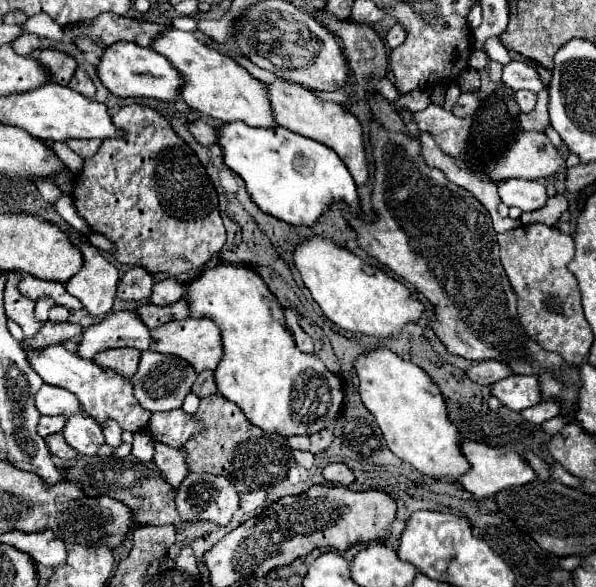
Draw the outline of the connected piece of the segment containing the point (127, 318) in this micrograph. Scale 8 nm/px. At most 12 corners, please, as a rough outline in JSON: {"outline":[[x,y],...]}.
{"outline":[[135,311],[89,325],[77,355],[115,347],[149,349],[149,329]]}

